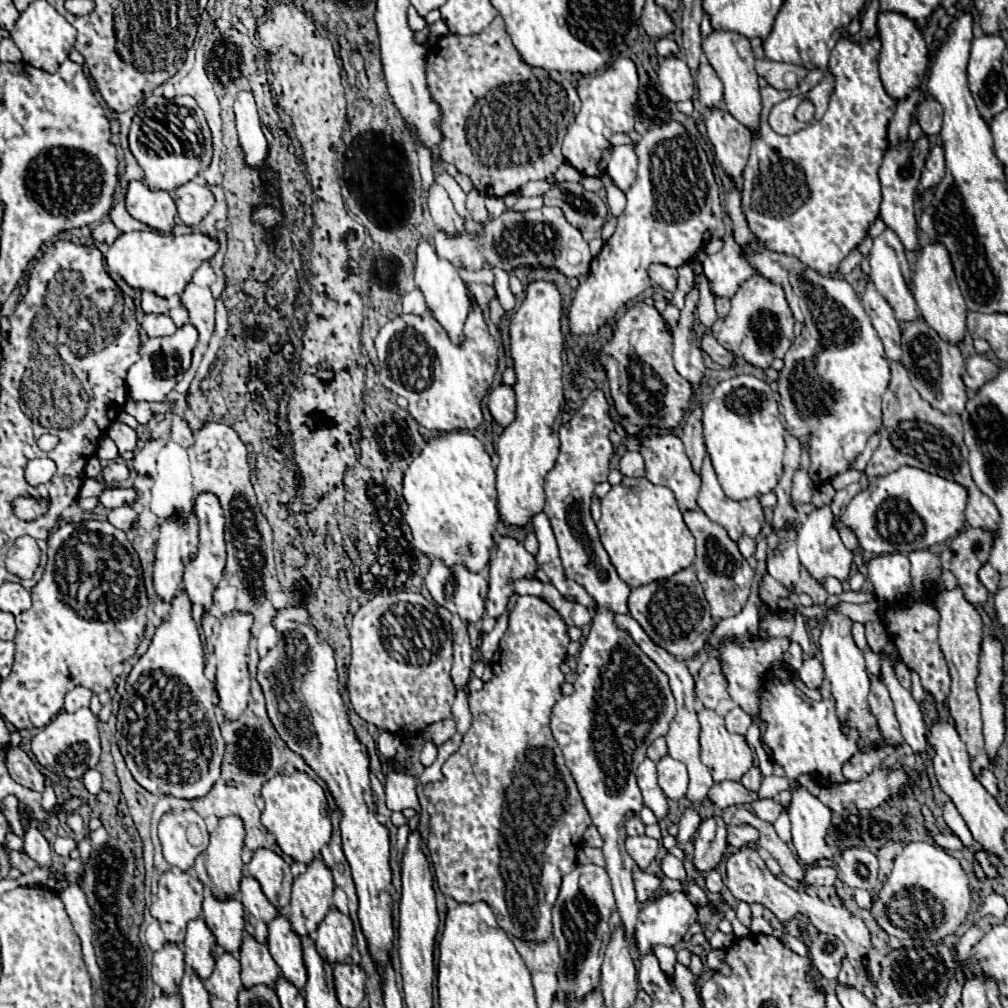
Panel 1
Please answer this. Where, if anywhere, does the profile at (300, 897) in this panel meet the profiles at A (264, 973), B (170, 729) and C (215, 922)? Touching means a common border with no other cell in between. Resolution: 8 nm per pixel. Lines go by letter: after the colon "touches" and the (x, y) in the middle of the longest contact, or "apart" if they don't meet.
A: apart
B: apart
C: apart

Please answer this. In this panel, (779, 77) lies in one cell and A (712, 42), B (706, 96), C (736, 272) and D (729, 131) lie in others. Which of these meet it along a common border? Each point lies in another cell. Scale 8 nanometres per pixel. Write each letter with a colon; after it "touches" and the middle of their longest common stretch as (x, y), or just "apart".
A: touches (754, 67)
B: apart
C: touches (788, 89)
D: apart

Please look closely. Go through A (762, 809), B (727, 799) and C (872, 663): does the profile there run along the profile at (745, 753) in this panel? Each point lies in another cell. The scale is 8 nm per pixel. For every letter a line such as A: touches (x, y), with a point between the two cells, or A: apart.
A: apart
B: touches (726, 780)
C: apart

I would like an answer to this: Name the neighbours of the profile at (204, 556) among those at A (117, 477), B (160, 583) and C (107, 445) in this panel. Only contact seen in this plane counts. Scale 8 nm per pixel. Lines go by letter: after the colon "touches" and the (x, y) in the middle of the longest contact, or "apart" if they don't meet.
A: apart
B: touches (197, 548)
C: apart

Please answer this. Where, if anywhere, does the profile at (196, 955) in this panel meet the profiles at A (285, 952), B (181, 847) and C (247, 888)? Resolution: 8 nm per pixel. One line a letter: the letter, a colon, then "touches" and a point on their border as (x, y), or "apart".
A: apart
B: apart
C: apart

